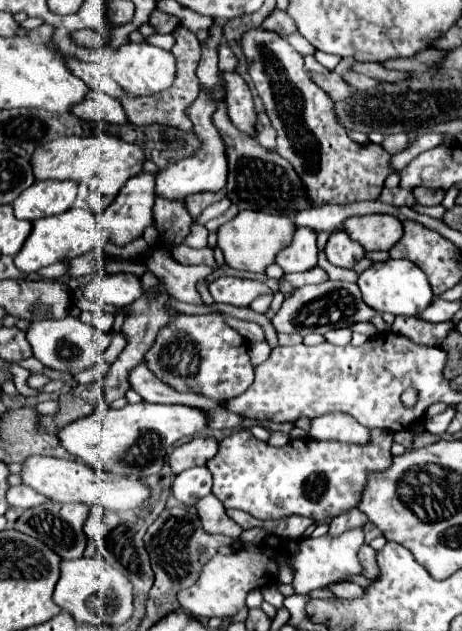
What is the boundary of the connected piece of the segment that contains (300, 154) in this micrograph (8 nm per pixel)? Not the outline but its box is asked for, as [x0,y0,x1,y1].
[241,27,393,207]

